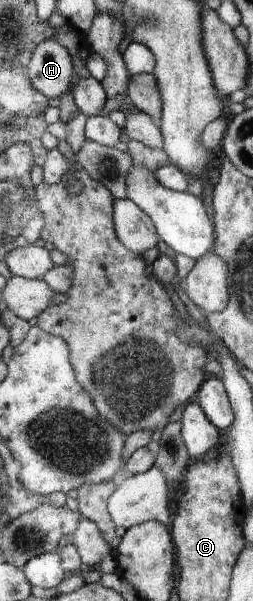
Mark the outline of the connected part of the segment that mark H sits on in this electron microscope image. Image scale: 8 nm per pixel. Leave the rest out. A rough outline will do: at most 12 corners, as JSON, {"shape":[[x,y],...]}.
{"shape":[[56,39],[41,41],[27,67],[33,88],[60,99],[72,60]]}

